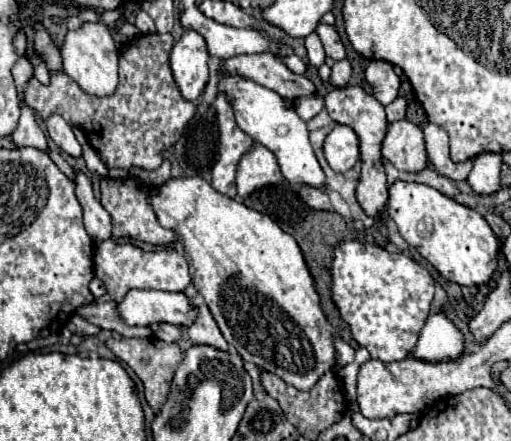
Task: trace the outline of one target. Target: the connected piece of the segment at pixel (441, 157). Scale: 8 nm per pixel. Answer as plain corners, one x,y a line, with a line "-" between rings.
427,124
423,127
425,142
427,142
427,154
429,162
435,166
435,170
451,180
465,180
467,174
473,168
473,162
467,160
463,164
455,164
449,158
447,150
447,134
437,124

